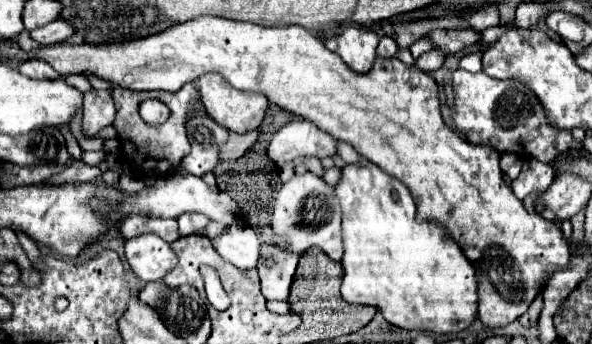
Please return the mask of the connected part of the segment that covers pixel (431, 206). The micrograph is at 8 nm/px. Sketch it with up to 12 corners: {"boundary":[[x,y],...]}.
{"boundary":[[197,18],[31,52],[177,92],[207,72],[399,178],[459,244],[479,318],[527,312],[571,252],[399,58],[353,74],[299,26]]}

